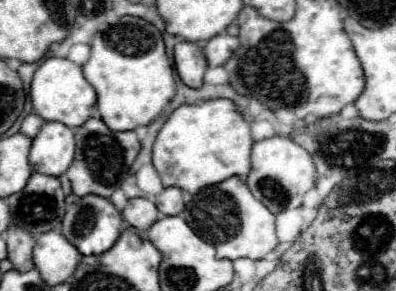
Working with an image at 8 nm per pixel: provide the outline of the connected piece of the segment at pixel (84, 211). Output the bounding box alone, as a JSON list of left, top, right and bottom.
[61,194,123,256]

